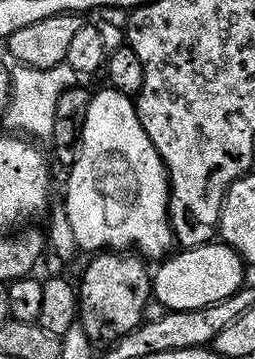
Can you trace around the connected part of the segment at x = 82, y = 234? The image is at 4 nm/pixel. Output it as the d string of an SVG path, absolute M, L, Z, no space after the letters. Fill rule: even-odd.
M111 86L102 88L102 91L94 90L90 94L79 157L67 171L69 184L63 194L67 220L71 223L75 241L82 252L100 253L112 249L125 253L135 248L136 254L146 260L164 260L175 247L173 230L169 224L169 174L165 172L155 145L151 145L151 137L147 137L143 125L139 125L136 102Z

